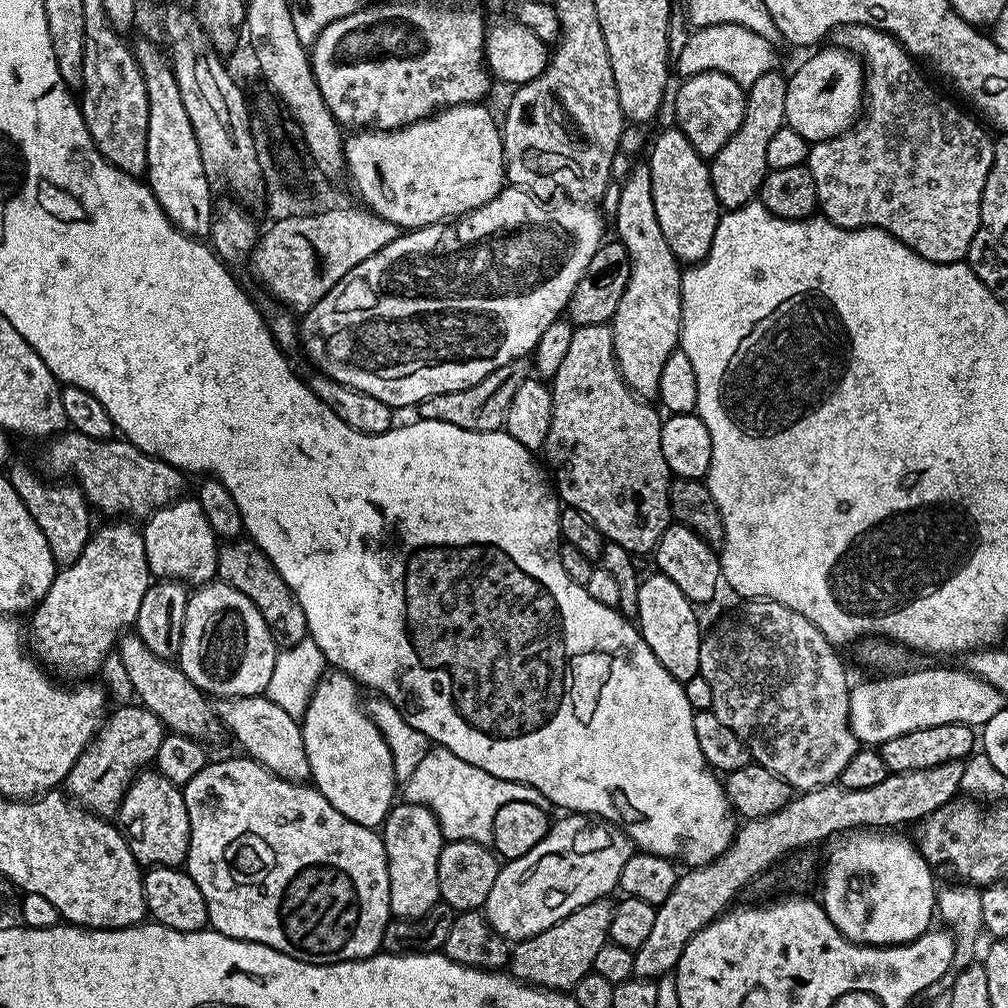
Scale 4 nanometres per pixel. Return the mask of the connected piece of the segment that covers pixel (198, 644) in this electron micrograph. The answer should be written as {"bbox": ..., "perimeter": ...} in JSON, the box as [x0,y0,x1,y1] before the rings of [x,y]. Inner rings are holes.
{"bbox":[178,582,277,698],"perimeter":[[[209,582],[189,595],[178,667],[212,698],[259,696],[274,670],[277,646],[254,602],[234,586]]]}

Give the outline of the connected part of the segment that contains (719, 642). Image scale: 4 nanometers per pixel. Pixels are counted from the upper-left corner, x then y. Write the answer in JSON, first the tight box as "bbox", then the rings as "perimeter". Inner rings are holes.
{"bbox":[700,598,858,792],"perimeter":[[[748,598],[733,616],[720,620],[712,629],[703,633],[700,642],[700,676],[706,678],[714,694],[710,711],[722,721],[722,726],[730,726],[742,742],[746,742],[748,755],[755,763],[774,770],[794,790],[809,792],[820,788],[820,782],[835,784],[834,774],[842,774],[846,762],[854,758],[858,741],[848,728],[850,714],[850,679],[844,673],[837,649],[798,610],[782,606],[782,602]],[[806,728],[806,756],[778,756],[782,742],[796,738],[792,734]]]}

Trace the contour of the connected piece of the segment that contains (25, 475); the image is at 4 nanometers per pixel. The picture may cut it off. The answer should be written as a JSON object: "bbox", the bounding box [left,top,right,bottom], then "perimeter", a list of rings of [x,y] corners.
{"bbox":[6,464,94,566],"perimeter":[[[16,464],[12,469],[7,469],[6,475],[14,486],[18,498],[22,498],[26,510],[30,510],[30,518],[38,522],[38,530],[46,534],[46,546],[50,546],[50,554],[57,565],[67,566],[75,562],[94,531],[94,523],[92,524],[91,518],[88,517],[90,505],[84,499],[83,492],[72,482],[44,484],[43,478],[24,464]]]}

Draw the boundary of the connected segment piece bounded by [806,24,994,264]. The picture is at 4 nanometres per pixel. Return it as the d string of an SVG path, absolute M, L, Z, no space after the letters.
M846 24L835 33L835 47L846 48L849 52L862 58L864 66L864 106L862 115L856 123L841 136L835 136L832 140L821 140L813 143L808 150L806 167L814 178L816 187L816 203L823 219L836 224L840 228L880 228L888 232L898 242L910 246L914 254L926 258L930 262L939 264L959 264L968 255L968 247L974 238L980 221L980 203L982 202L982 190L992 165L993 137L984 133L985 125L979 119L973 118L959 103L947 100L922 73L916 69L917 61L909 52L899 44L888 32L881 32L879 28L871 28L865 24Z

